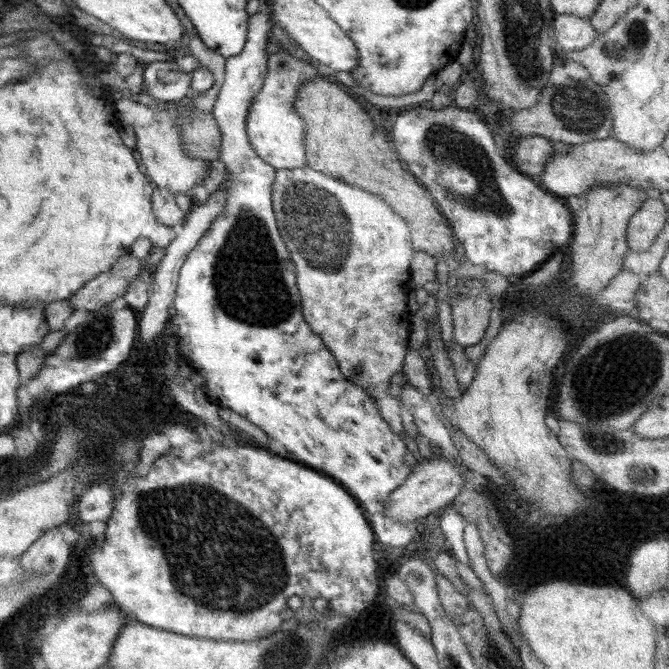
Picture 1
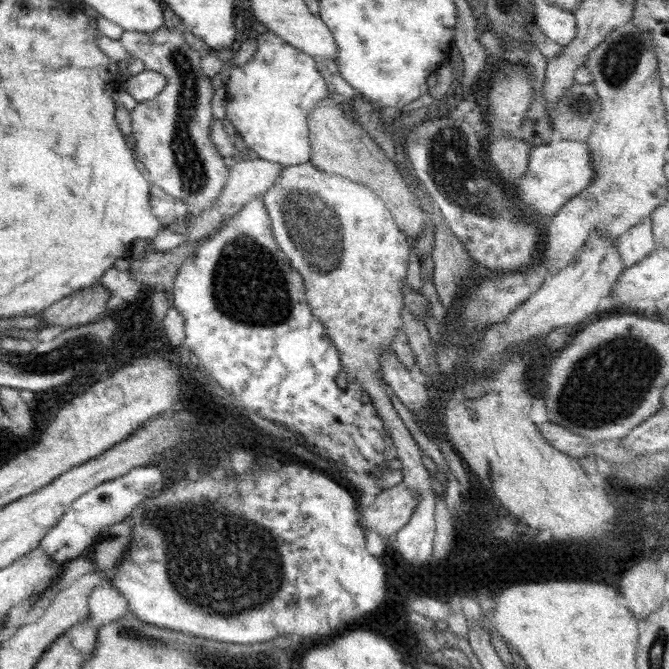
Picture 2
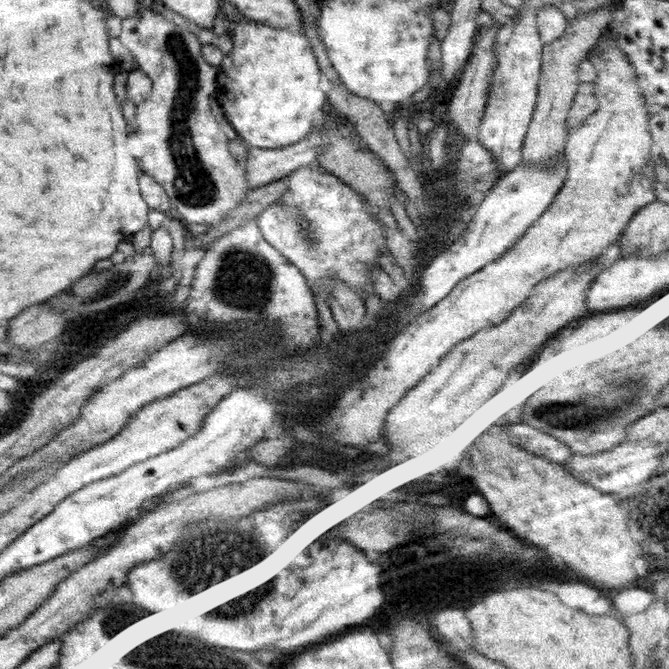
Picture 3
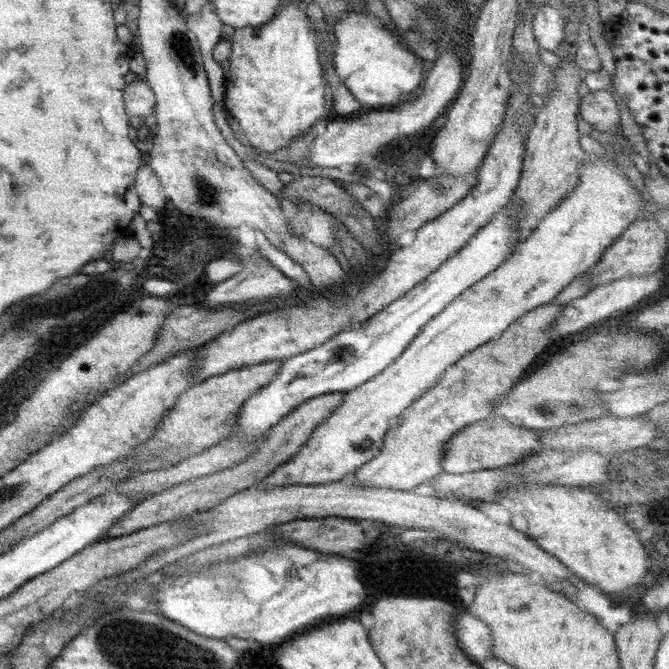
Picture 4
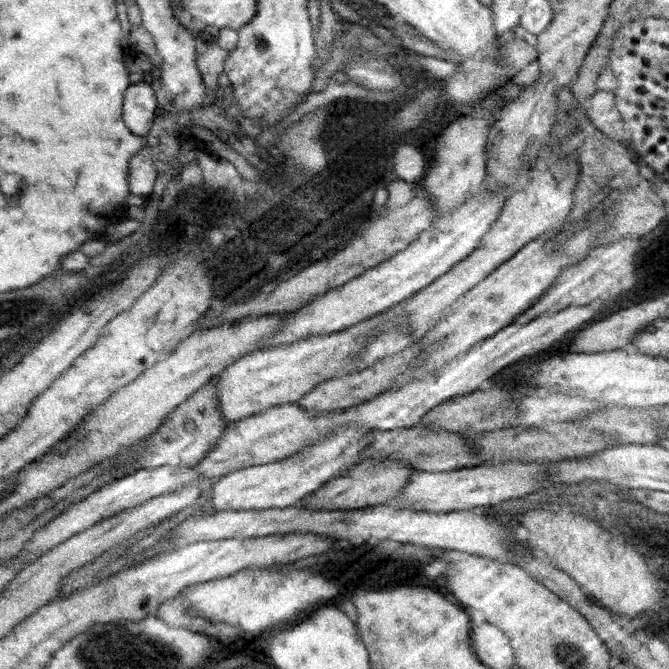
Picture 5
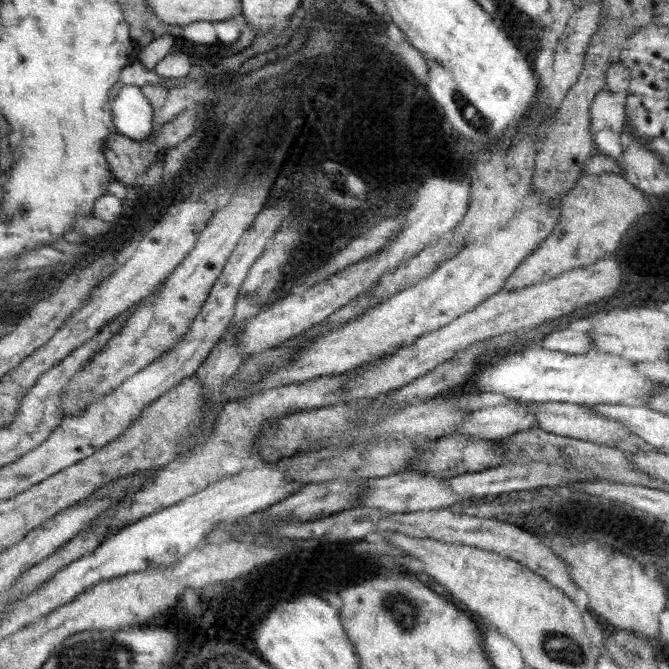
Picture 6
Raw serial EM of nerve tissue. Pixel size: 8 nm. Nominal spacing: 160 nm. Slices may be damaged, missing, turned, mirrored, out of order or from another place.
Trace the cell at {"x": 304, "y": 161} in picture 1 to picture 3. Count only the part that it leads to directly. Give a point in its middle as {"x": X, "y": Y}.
{"x": 269, "y": 89}

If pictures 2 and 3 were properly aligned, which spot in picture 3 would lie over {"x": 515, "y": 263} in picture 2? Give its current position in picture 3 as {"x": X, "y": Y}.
{"x": 511, "y": 256}

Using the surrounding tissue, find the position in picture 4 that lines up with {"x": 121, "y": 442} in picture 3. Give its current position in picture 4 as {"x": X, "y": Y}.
{"x": 124, "y": 448}

